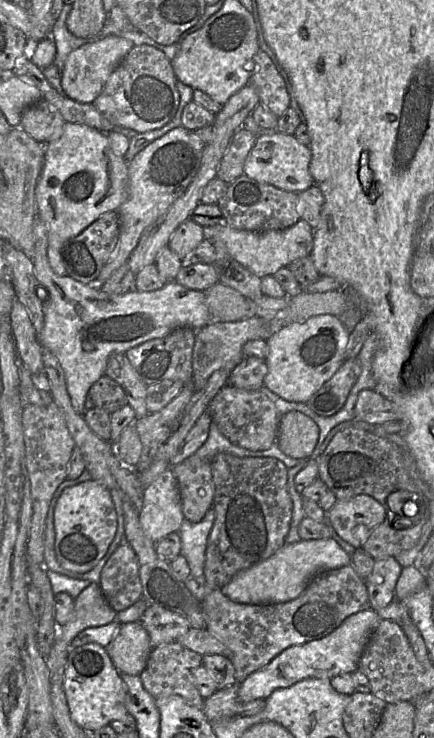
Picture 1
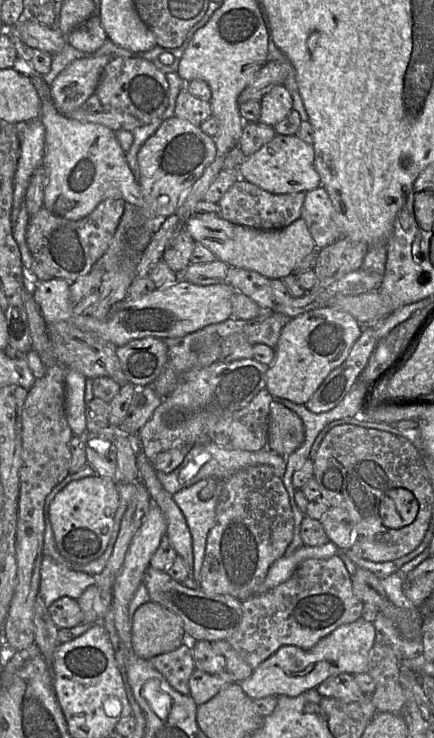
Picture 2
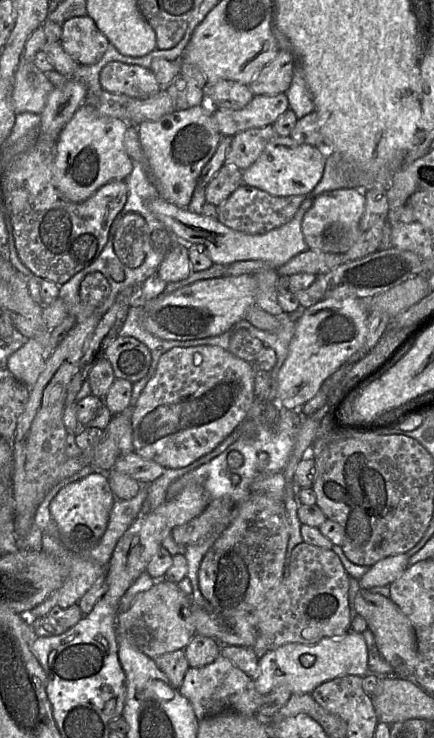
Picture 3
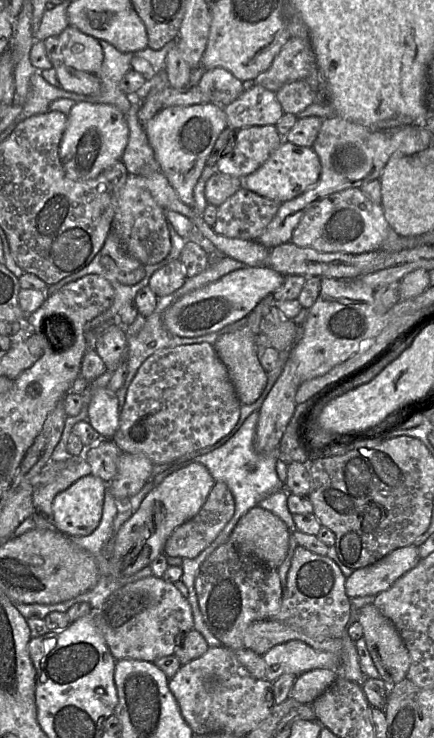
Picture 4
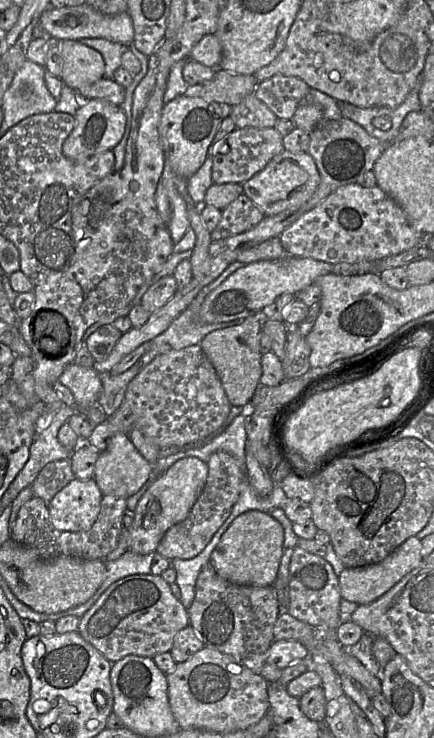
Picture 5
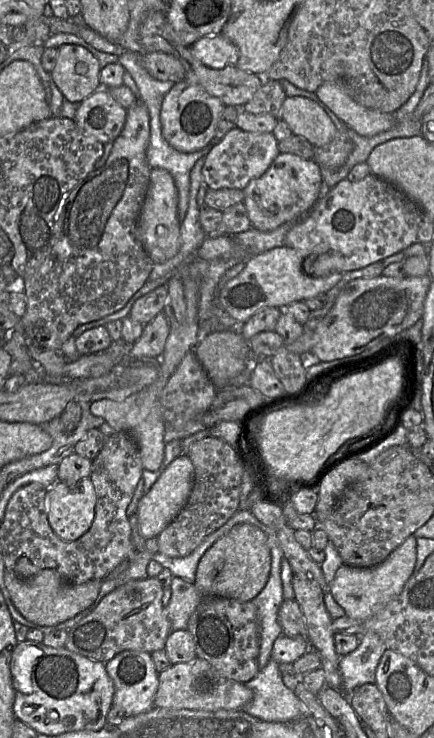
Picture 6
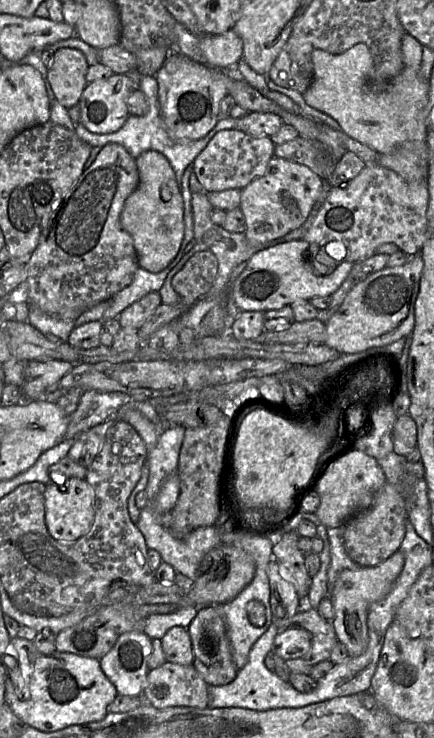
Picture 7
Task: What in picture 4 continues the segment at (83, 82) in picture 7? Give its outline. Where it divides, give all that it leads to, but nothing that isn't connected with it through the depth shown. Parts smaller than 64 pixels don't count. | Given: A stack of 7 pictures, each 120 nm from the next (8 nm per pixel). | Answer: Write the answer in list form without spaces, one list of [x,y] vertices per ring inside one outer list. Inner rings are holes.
[[[68,25],[59,35],[59,41],[65,65],[94,75],[99,72],[104,52],[98,39]]]

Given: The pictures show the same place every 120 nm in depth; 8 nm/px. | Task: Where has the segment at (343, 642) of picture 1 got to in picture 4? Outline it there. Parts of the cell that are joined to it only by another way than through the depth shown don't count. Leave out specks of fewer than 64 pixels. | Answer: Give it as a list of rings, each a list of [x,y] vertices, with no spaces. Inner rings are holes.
[[[293,640],[270,649],[263,655],[266,663],[265,680],[274,682],[283,674],[297,677],[315,669],[328,669],[337,674],[340,658],[334,653],[315,650],[309,645]]]

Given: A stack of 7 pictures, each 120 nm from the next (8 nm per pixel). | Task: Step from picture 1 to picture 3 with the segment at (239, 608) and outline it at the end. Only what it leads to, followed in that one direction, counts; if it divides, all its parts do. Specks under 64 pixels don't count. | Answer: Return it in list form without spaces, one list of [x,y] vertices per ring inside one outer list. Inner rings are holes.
[[[298,544],[292,552],[289,575],[254,610],[258,637],[253,651],[261,657],[285,644],[313,645],[325,638],[343,636],[351,630],[349,588],[350,576],[333,550]]]

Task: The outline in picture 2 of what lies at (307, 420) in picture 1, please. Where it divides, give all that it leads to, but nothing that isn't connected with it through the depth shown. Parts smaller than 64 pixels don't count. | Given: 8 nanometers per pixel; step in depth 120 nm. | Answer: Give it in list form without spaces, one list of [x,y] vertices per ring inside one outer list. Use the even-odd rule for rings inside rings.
[[[275,399],[270,404],[268,419],[268,449],[287,457],[304,442],[305,431],[301,418]]]

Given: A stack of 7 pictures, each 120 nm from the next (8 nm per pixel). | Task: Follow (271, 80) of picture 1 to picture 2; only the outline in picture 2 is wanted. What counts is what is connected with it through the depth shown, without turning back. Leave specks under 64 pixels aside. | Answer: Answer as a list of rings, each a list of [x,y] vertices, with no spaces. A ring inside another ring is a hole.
[[[284,84],[271,89],[260,100],[261,115],[257,123],[274,127],[292,110],[292,98]]]

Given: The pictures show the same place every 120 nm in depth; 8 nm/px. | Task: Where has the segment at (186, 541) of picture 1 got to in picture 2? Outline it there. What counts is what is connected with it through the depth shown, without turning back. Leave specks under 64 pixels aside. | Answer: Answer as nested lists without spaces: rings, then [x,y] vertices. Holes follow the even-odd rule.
[[[200,480],[173,495],[173,500],[183,513],[192,537],[192,577],[200,588],[201,569],[206,552],[207,538],[216,522],[216,507],[224,481],[217,481],[216,490],[208,500],[201,500],[199,493],[208,483]]]

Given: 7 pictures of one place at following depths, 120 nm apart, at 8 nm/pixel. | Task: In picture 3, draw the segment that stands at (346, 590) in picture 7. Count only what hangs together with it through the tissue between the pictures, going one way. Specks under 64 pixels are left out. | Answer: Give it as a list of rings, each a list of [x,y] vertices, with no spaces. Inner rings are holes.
[[[402,553],[379,560],[359,579],[360,587],[371,589],[378,586],[390,586],[408,568],[409,558],[406,553]]]

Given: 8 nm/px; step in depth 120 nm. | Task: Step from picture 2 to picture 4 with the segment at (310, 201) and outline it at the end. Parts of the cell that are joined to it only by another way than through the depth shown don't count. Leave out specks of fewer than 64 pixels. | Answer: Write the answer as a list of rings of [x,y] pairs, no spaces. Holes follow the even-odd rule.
[[[349,188],[326,197],[308,210],[290,242],[323,253],[358,255],[380,250],[386,241],[395,241],[399,237],[386,221],[382,204],[370,201],[360,188]]]

